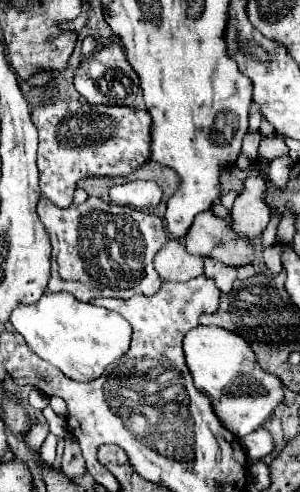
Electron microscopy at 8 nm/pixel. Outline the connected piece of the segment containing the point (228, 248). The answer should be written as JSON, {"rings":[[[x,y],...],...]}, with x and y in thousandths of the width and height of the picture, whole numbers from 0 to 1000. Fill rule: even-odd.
{"rings":[[[700,429],[660,433],[647,441],[647,453],[613,482],[613,498],[627,514],[693,518],[773,543],[847,530],[840,494],[780,482],[767,449],[713,441]]]}

